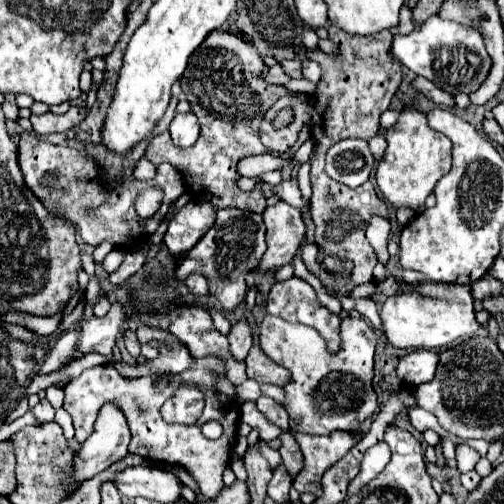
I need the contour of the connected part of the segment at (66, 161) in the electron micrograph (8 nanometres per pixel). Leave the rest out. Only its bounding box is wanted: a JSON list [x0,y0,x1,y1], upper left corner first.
[17,134,185,246]

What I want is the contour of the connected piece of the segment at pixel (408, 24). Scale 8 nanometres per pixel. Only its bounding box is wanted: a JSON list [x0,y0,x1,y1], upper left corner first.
[391,6,413,34]

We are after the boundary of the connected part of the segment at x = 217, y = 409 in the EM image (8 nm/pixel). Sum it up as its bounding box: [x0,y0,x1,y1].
[63,358,239,498]

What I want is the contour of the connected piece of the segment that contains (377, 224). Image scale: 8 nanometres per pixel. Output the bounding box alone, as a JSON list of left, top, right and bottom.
[367,216,391,264]

